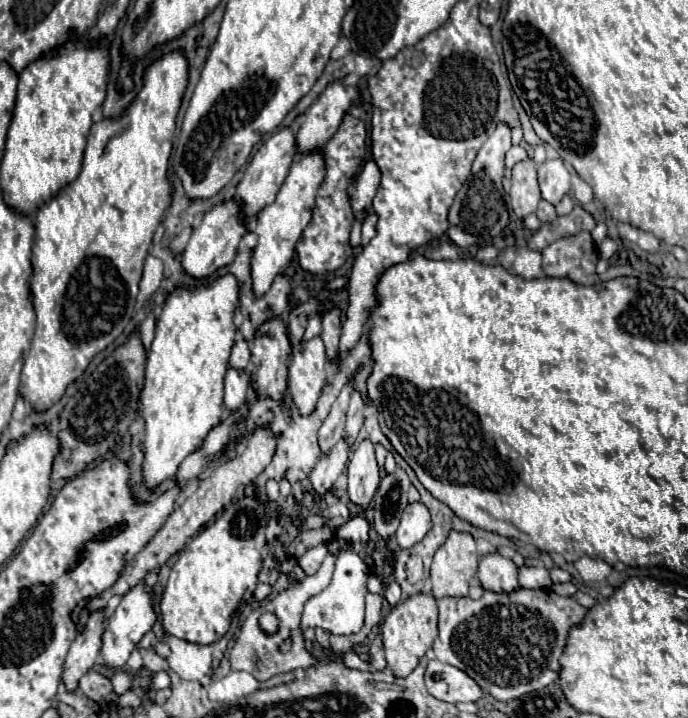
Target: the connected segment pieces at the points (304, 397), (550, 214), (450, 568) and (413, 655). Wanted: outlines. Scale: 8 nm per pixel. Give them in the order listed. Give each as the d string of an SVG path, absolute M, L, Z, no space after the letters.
M316 336L294 348L288 368L288 388L302 416L310 416L326 386L326 354L322 338Z
M542 200L542 202L538 204L536 216L538 216L542 222L554 222L554 220L556 220L556 210L554 210L552 204L548 204L546 200Z
M452 530L444 546L436 552L432 562L432 596L468 596L470 580L476 576L478 552L472 536Z
M418 594L400 602L384 618L384 624L382 624L384 652L386 652L388 668L396 678L406 678L418 666L420 658L432 648L432 642L438 634L436 622L438 622L438 608L436 608L436 600L430 594Z

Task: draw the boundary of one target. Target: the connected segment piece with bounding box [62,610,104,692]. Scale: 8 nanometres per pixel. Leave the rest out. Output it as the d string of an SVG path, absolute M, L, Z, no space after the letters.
M94 612L88 620L82 634L76 636L72 642L68 656L64 660L62 670L62 684L66 692L76 692L80 678L96 664L96 658L100 654L100 626L104 620L104 612Z

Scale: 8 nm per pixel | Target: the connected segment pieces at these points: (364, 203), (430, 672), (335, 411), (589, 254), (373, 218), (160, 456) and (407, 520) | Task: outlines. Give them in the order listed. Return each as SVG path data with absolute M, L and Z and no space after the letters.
M366 162L362 166L362 172L356 178L354 190L352 190L352 208L356 212L358 220L364 220L366 208L372 204L372 198L380 186L380 170L374 162Z
M432 660L426 670L428 692L444 702L478 702L484 692L482 688L460 668Z
M344 386L344 390L336 398L328 418L324 420L324 424L322 424L320 432L318 432L318 444L320 444L320 450L322 450L324 456L328 452L332 452L332 448L344 436L344 422L346 422L346 408L348 408L348 402L350 402L350 394L352 394L352 388Z
M590 232L560 238L542 250L542 268L546 276L568 278L584 284L596 272L598 252Z
M370 212L362 224L362 246L366 246L376 236L376 222L378 222L378 216Z
M232 274L218 278L212 286L200 286L196 290L176 288L164 302L160 320L156 324L156 338L148 350L146 382L140 392L142 418L144 418L144 462L142 462L142 486L156 490L164 480L176 476L182 460L196 452L208 432L222 420L222 396L224 374L228 370L228 358L234 344L234 310L238 306L238 282Z
M422 502L408 504L400 520L400 526L396 530L396 542L400 538L400 548L412 548L412 544L424 540L430 528L432 528L432 520L428 516L428 508L424 508Z

